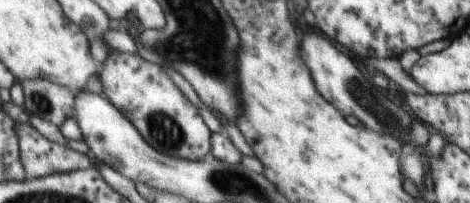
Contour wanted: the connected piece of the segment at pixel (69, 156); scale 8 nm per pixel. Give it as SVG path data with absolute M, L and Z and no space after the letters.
M17 123L16 133L20 140L20 159L30 179L52 174L90 169L95 165L92 153L80 153L67 145L58 145L46 139L32 125Z

